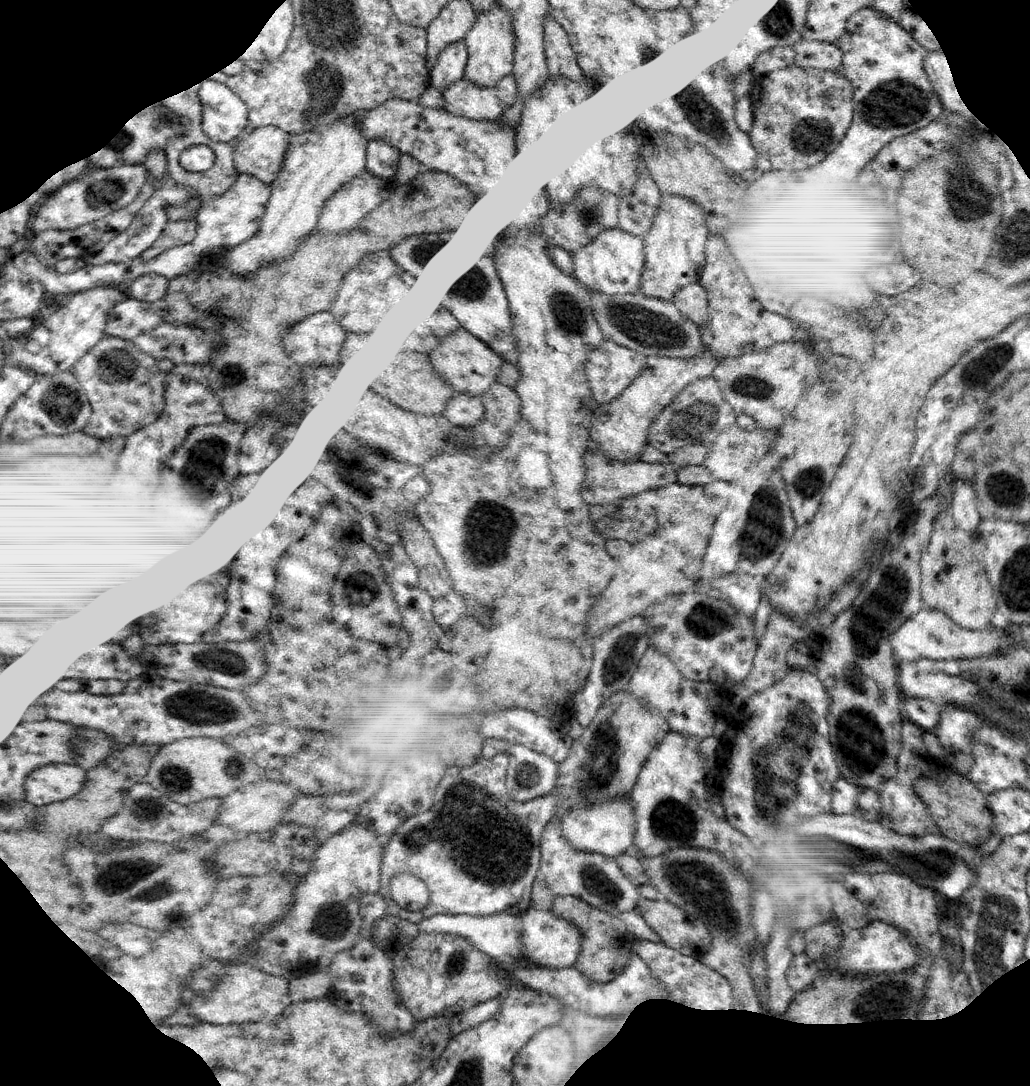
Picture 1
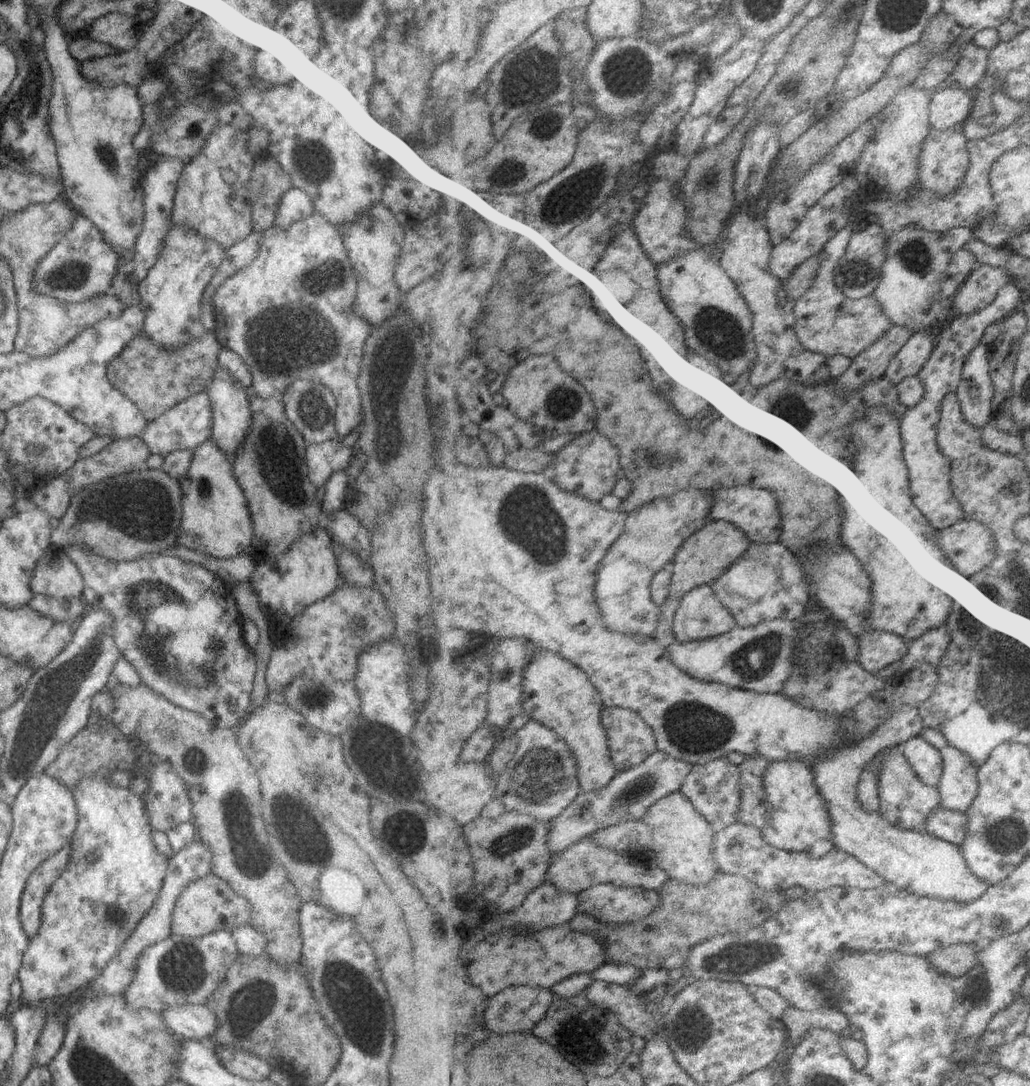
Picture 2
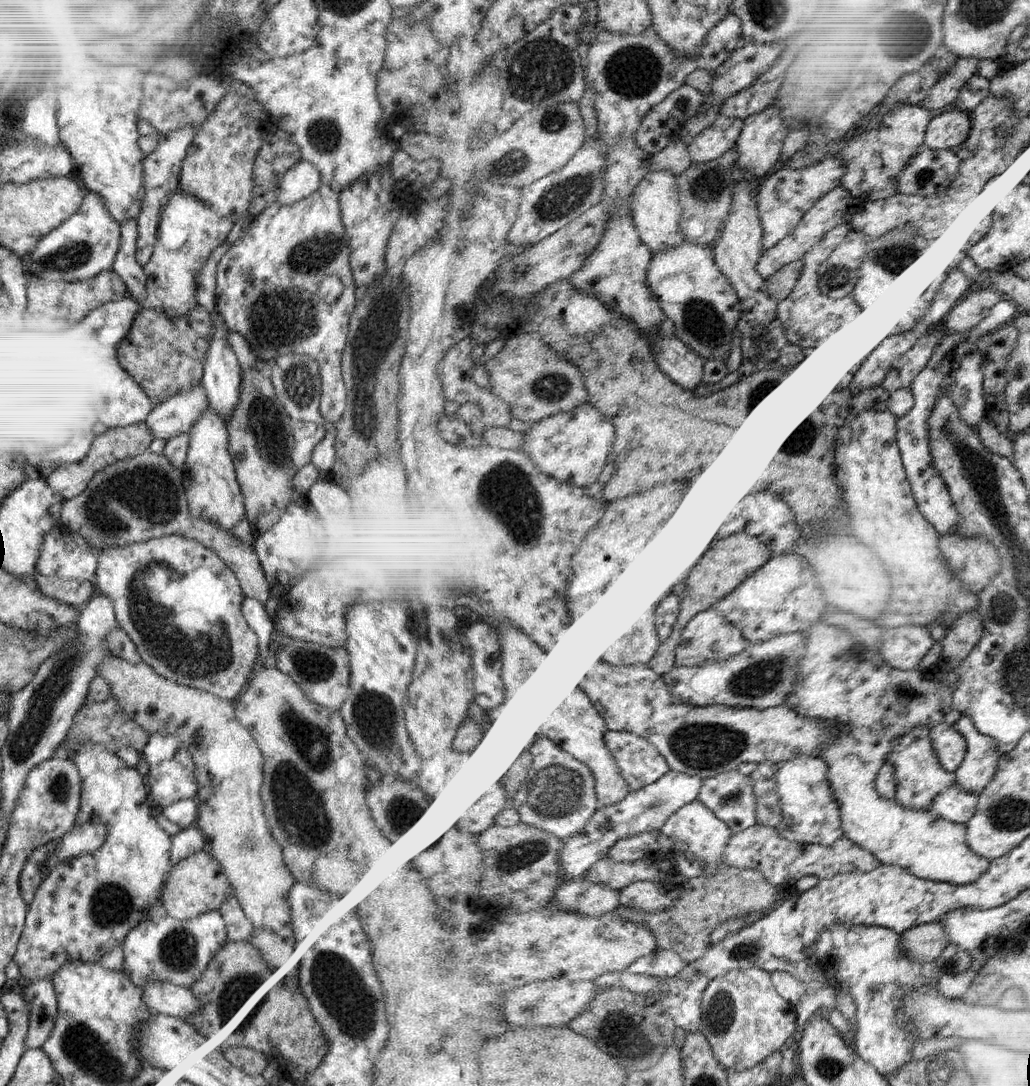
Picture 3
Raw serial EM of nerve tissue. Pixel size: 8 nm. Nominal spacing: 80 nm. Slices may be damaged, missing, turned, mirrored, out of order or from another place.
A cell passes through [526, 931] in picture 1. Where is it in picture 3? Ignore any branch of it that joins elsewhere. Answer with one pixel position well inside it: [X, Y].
[188, 232]

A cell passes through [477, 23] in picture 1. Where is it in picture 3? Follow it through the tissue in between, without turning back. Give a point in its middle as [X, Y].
[922, 782]

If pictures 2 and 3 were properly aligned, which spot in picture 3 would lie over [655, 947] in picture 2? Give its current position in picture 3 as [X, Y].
[690, 940]

